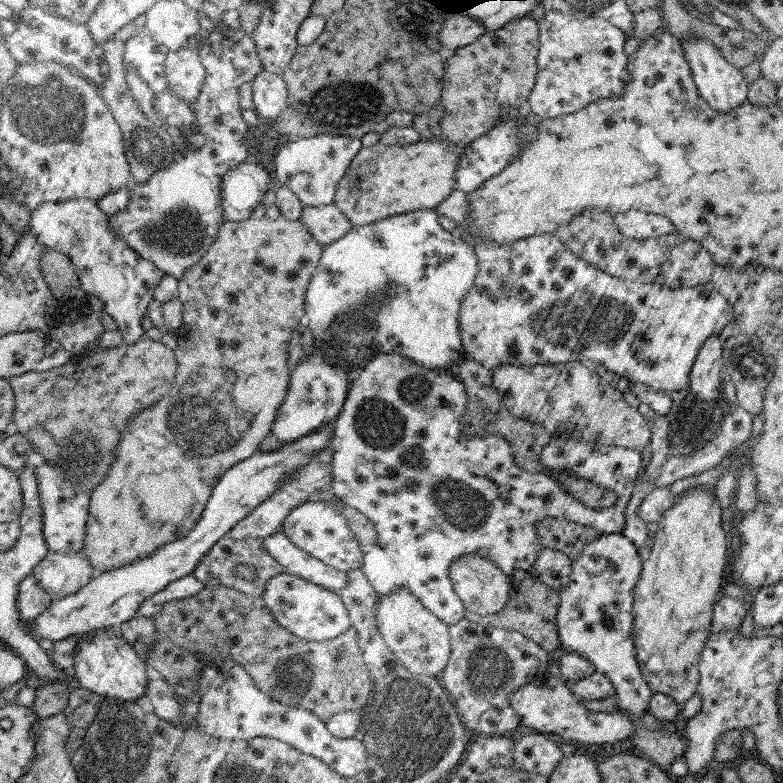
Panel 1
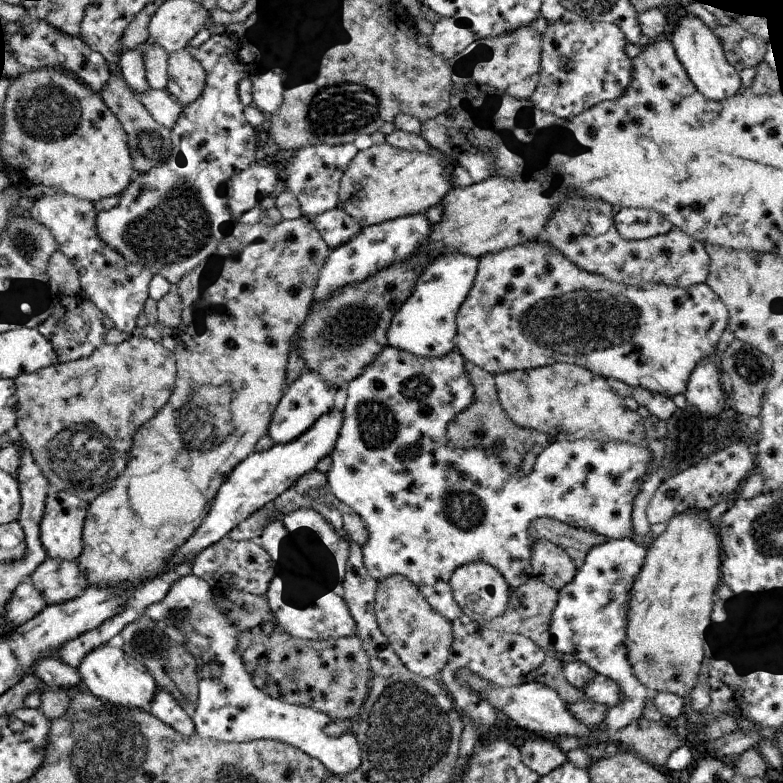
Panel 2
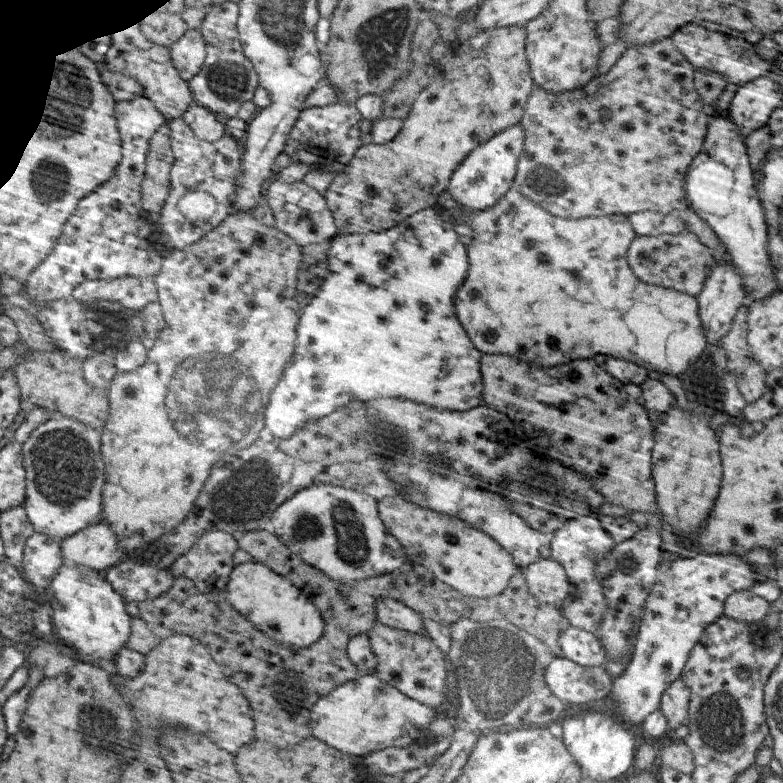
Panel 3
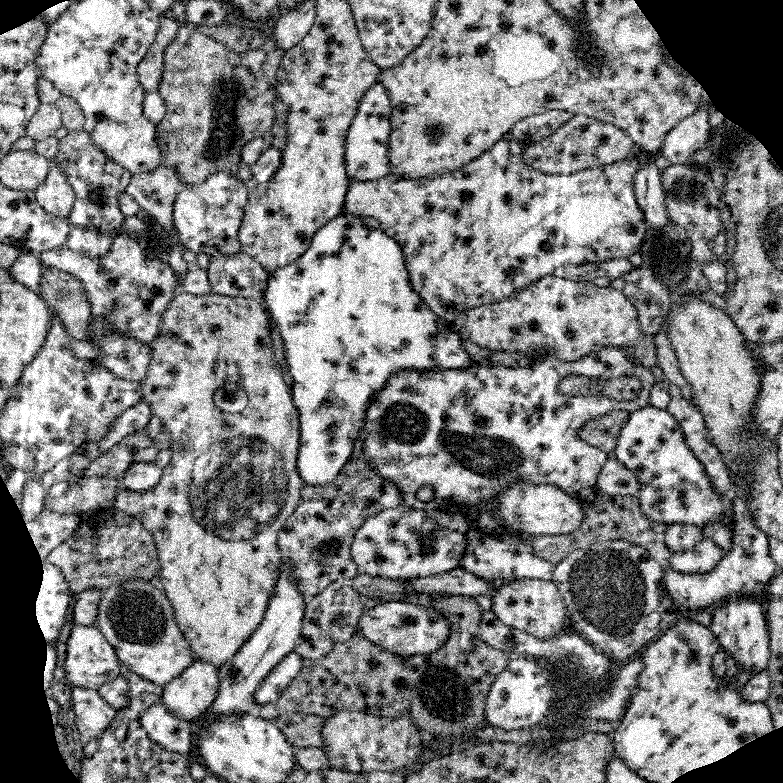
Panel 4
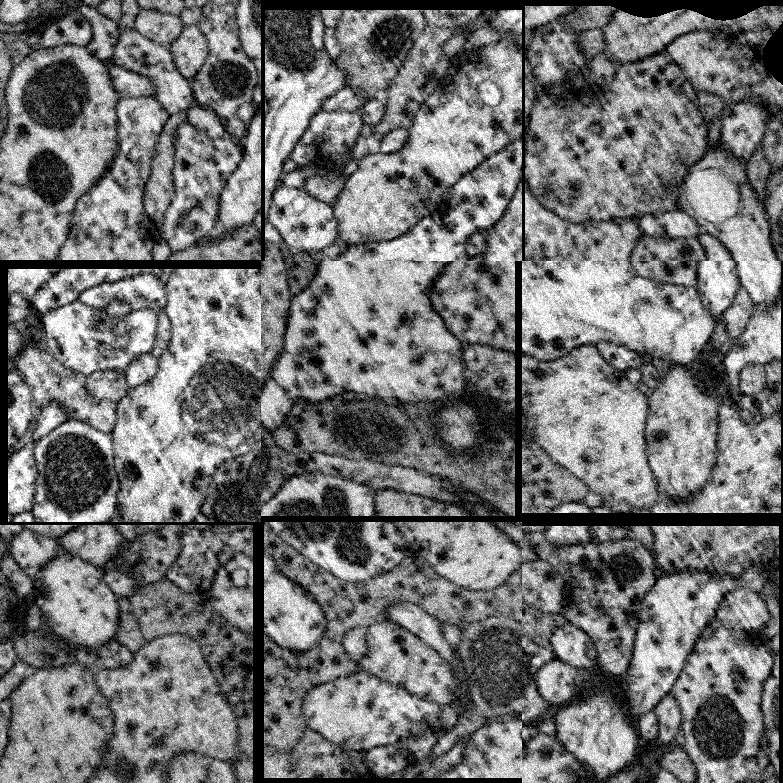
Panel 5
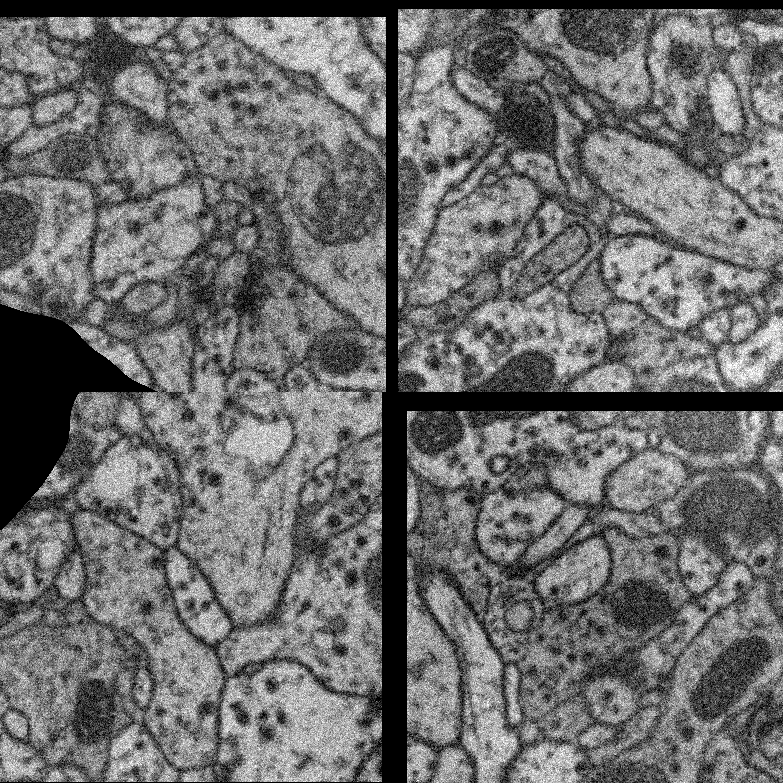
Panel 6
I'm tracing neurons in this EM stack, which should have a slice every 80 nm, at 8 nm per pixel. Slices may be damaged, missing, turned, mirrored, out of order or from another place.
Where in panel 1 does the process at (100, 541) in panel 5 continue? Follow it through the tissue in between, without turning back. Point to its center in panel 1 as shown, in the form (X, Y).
(61, 575)

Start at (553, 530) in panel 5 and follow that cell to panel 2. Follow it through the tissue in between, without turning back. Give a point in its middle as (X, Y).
(589, 624)

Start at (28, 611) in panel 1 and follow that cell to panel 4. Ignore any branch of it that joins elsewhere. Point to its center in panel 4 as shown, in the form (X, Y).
(172, 733)

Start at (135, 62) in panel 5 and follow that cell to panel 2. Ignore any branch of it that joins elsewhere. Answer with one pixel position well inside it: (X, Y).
(156, 59)

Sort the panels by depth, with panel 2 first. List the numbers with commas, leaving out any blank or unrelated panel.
2, 1, 6, 4, 3, 5

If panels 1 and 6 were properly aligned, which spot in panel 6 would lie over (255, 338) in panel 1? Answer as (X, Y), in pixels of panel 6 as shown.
(286, 124)

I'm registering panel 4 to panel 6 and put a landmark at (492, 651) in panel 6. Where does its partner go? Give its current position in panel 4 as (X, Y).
(300, 630)

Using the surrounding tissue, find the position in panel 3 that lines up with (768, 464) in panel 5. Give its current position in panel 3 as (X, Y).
(770, 473)

